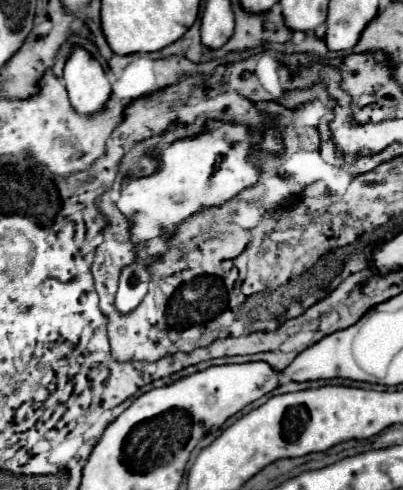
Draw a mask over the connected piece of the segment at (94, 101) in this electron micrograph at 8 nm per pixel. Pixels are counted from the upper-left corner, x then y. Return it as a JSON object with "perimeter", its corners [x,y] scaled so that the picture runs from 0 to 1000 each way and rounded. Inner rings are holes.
{"perimeter":[[[199,90],[179,94],[179,106],[159,131],[159,167],[174,208],[199,233],[243,229],[273,200],[273,167],[258,139]]]}

